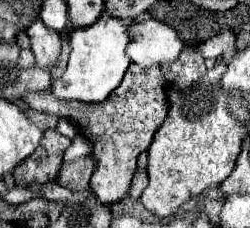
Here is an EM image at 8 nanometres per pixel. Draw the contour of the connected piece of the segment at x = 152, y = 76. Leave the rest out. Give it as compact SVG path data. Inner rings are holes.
M130 65L122 85L114 93L110 93L110 101L102 101L102 105L90 105L80 101L60 101L48 91L28 93L24 101L42 113L50 113L56 117L66 117L72 123L80 125L80 133L94 145L92 157L96 161L94 175L90 179L90 187L94 195L106 205L120 201L130 191L130 181L136 171L136 159L142 151L152 143L154 133L162 125L168 113L166 101L166 79L162 77L160 67L142 69L138 65Z

